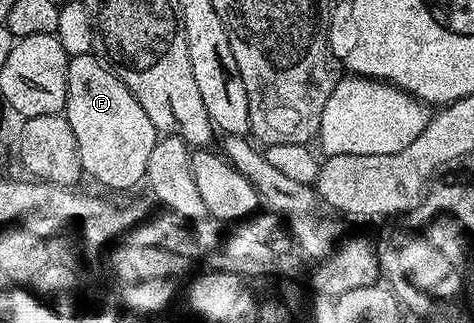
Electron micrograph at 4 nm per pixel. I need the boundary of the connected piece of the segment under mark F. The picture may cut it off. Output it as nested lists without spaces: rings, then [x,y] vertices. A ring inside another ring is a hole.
[[[96,55],[75,56],[69,61],[67,98],[63,114],[75,130],[79,142],[81,171],[98,180],[105,188],[133,188],[144,181],[151,150],[155,150],[159,133],[151,126],[147,110],[139,106],[135,94]]]

